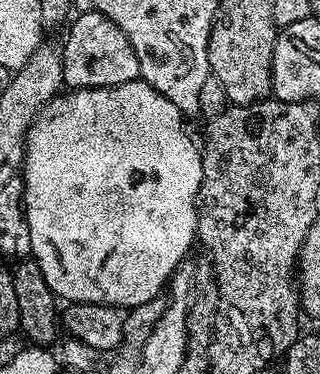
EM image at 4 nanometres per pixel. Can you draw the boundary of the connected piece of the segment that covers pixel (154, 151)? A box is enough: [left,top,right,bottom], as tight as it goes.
[22,79,202,309]

